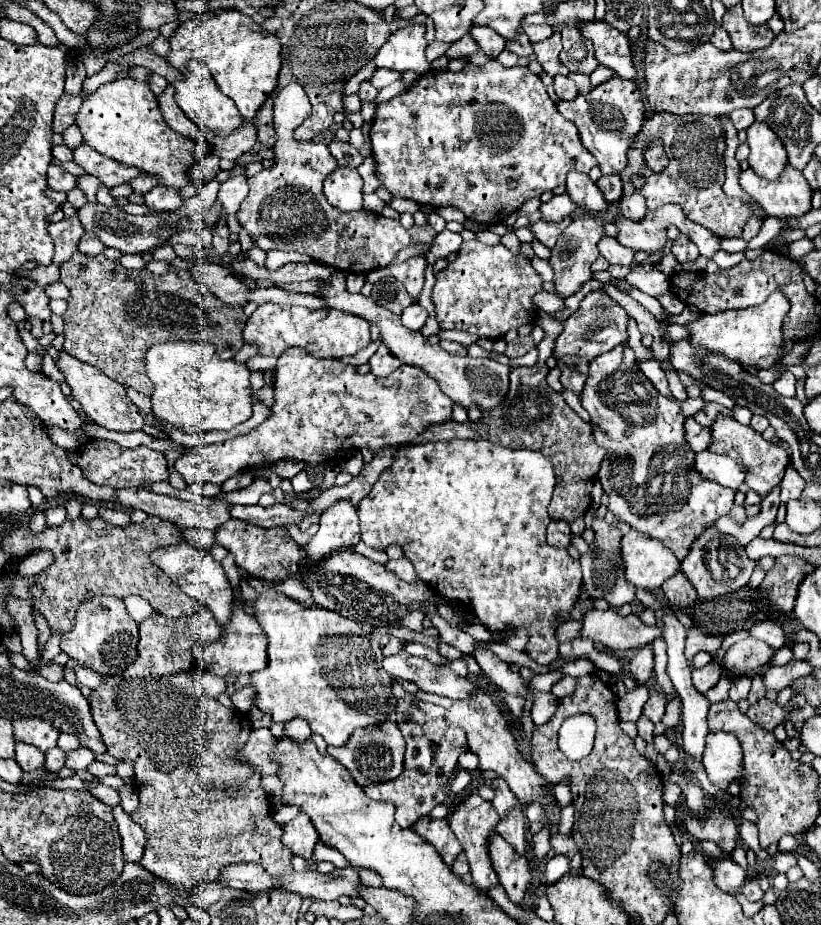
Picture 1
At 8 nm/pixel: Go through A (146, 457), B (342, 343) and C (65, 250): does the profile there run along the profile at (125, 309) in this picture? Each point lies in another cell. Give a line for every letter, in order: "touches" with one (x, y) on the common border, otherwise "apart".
A: apart
B: touches (243, 330)
C: touches (68, 259)

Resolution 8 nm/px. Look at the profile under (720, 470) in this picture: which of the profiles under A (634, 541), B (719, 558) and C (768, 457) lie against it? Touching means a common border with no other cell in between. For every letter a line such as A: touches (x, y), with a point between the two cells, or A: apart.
A: apart
B: apart
C: touches (732, 458)

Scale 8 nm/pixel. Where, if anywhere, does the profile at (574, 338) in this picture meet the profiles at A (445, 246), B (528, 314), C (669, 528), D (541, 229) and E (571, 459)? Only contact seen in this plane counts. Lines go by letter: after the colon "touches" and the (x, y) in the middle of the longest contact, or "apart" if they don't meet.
A: apart
B: apart
C: touches (599, 356)
D: apart
E: touches (556, 337)

